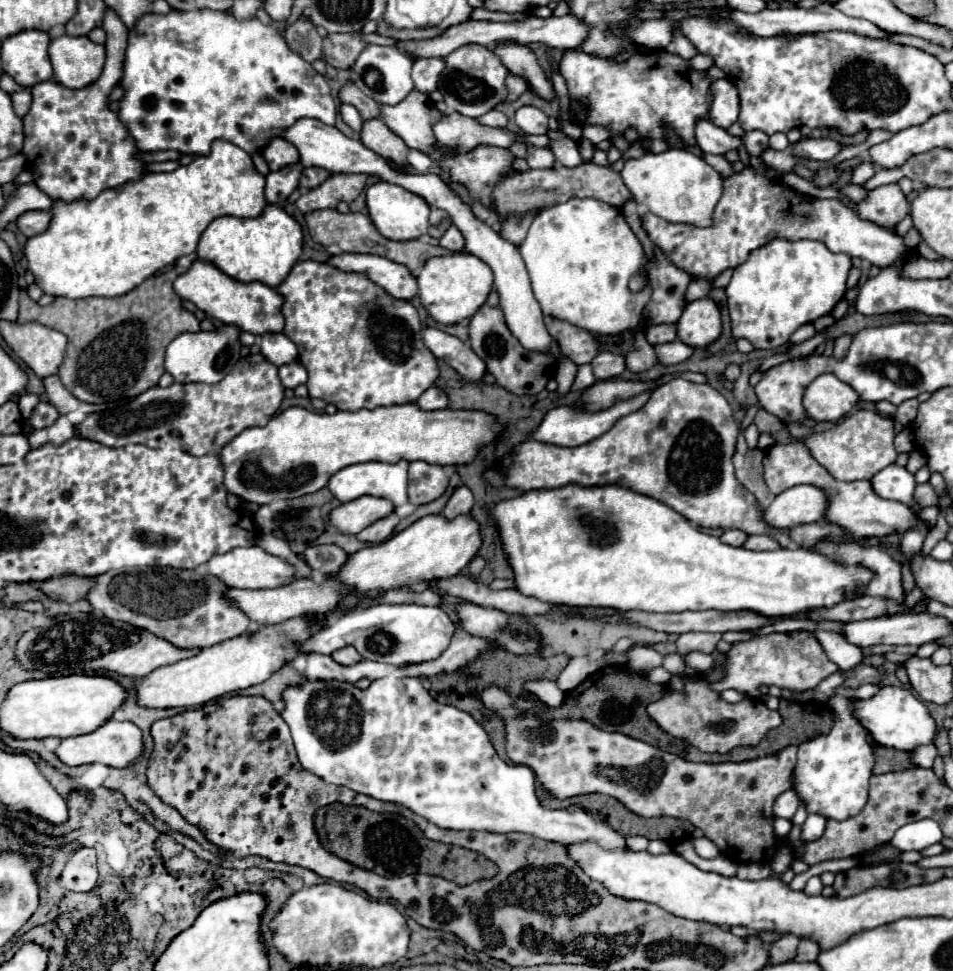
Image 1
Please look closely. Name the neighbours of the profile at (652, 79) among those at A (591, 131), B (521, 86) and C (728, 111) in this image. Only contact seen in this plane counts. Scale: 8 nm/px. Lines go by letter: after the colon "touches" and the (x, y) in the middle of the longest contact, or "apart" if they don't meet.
A: touches (602, 126)
B: apart
C: touches (711, 98)

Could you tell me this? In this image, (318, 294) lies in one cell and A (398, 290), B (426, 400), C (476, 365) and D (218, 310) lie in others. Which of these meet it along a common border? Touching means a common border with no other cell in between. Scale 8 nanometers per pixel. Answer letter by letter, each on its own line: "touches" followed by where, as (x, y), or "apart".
A: touches (369, 279)
B: touches (424, 391)
C: touches (427, 346)
D: touches (280, 308)

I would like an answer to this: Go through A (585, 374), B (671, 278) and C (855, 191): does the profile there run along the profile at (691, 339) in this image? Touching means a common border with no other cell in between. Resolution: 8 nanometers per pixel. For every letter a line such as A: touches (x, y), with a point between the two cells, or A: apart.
A: apart
B: touches (680, 313)
C: apart

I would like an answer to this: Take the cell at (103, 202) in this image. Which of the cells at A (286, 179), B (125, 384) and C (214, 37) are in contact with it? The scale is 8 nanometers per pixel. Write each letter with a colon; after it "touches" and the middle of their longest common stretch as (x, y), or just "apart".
A: touches (263, 191)
B: touches (114, 296)
C: touches (228, 142)

